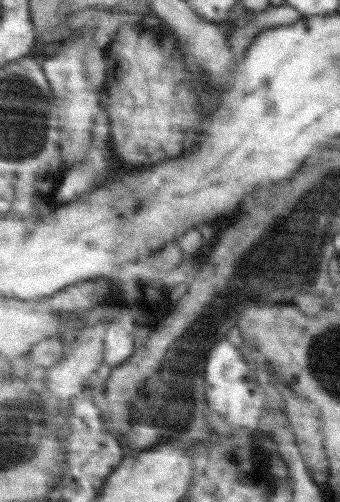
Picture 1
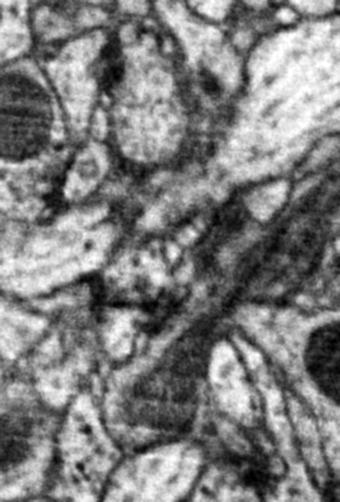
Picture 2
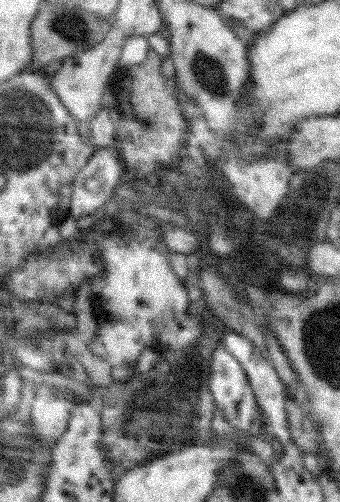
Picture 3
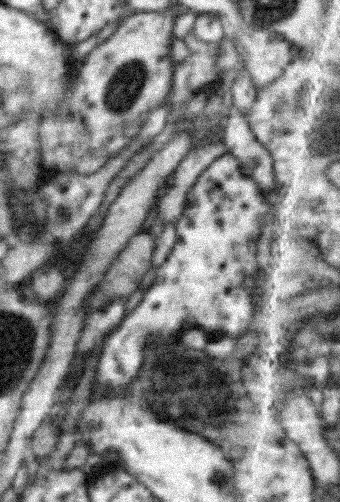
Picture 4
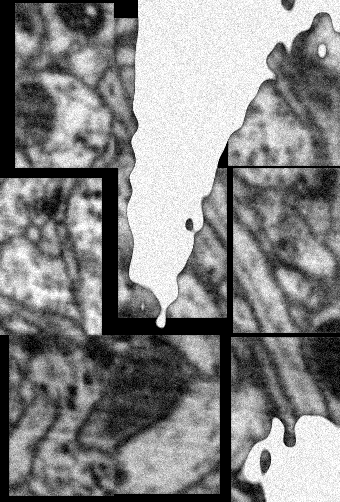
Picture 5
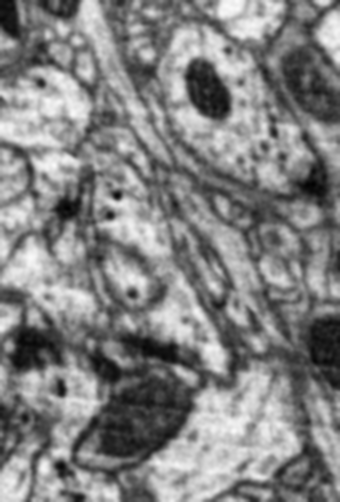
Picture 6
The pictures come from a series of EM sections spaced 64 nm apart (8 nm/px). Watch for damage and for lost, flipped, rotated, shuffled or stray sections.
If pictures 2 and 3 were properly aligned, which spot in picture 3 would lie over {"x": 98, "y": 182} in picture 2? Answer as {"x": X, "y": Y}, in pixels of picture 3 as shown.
{"x": 102, "y": 197}

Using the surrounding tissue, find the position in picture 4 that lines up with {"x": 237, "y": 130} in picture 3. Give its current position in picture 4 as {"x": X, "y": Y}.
{"x": 100, "y": 137}

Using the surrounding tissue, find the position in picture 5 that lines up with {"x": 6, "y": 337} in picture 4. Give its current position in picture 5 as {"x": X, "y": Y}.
{"x": 339, "y": 347}

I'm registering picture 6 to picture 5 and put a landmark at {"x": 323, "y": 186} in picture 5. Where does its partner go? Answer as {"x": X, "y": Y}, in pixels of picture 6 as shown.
{"x": 307, "y": 179}

